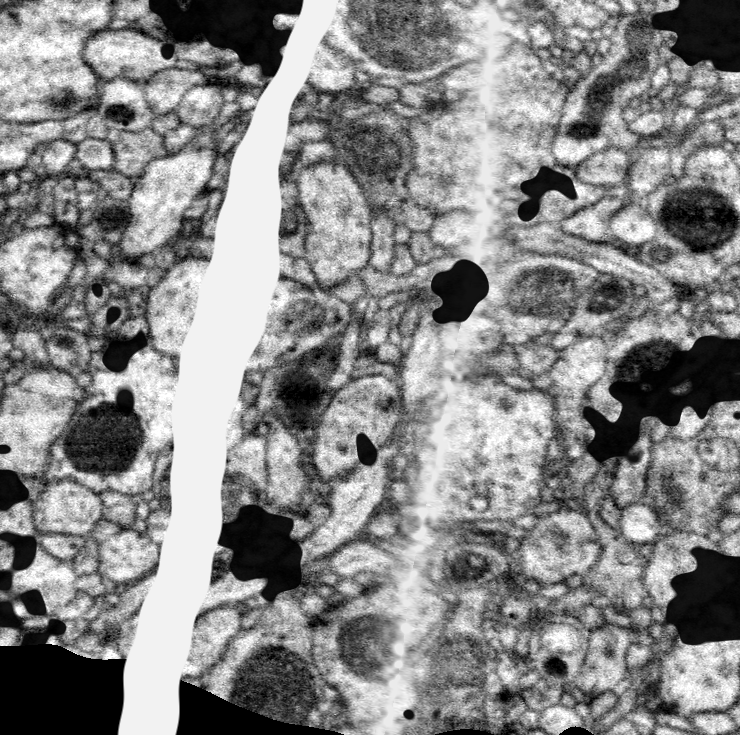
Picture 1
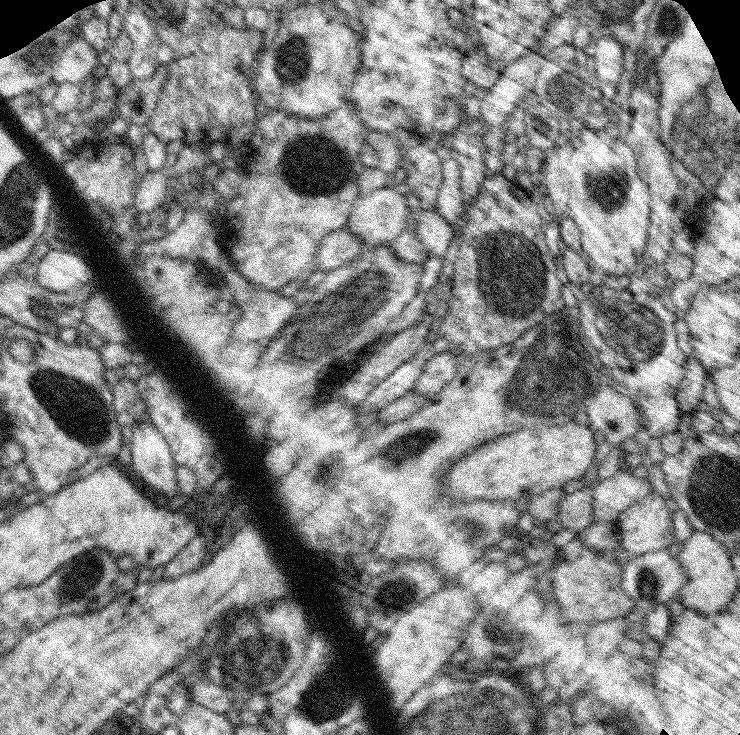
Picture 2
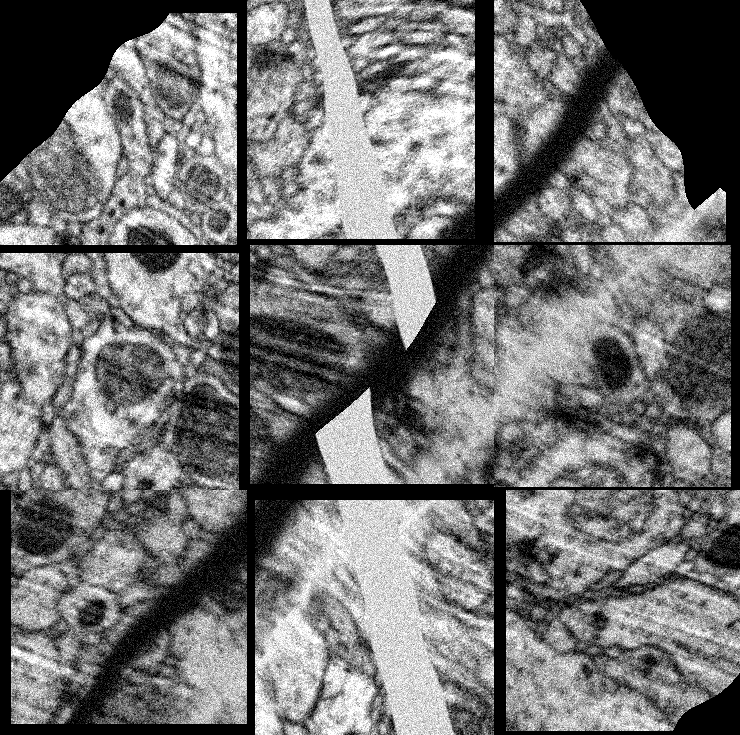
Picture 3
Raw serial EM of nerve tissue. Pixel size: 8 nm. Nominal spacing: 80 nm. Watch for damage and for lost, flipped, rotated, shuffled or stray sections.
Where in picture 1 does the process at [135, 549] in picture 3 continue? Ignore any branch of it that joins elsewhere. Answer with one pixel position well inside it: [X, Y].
[165, 90]

